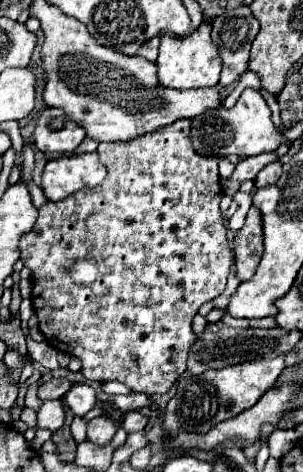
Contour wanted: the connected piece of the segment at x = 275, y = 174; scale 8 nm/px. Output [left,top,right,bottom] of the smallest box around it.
[254,162,282,188]

